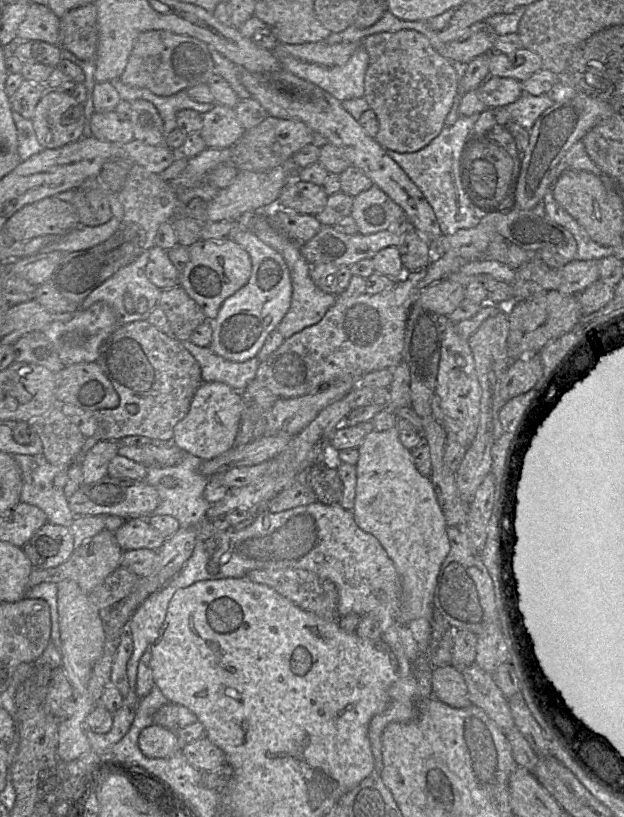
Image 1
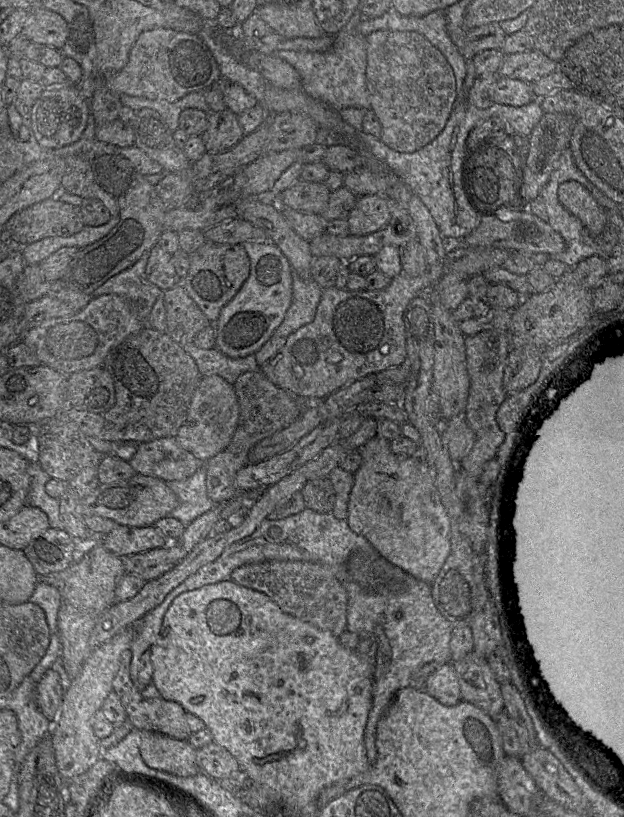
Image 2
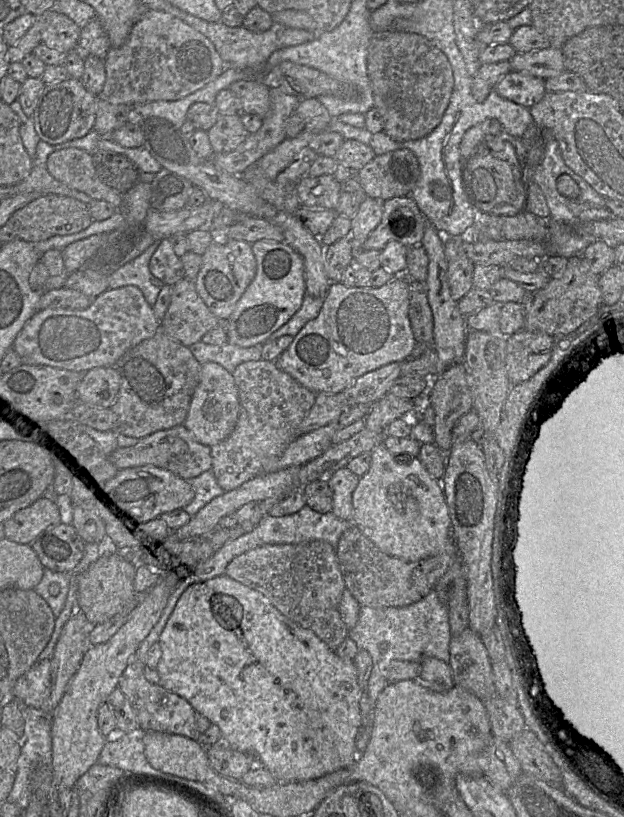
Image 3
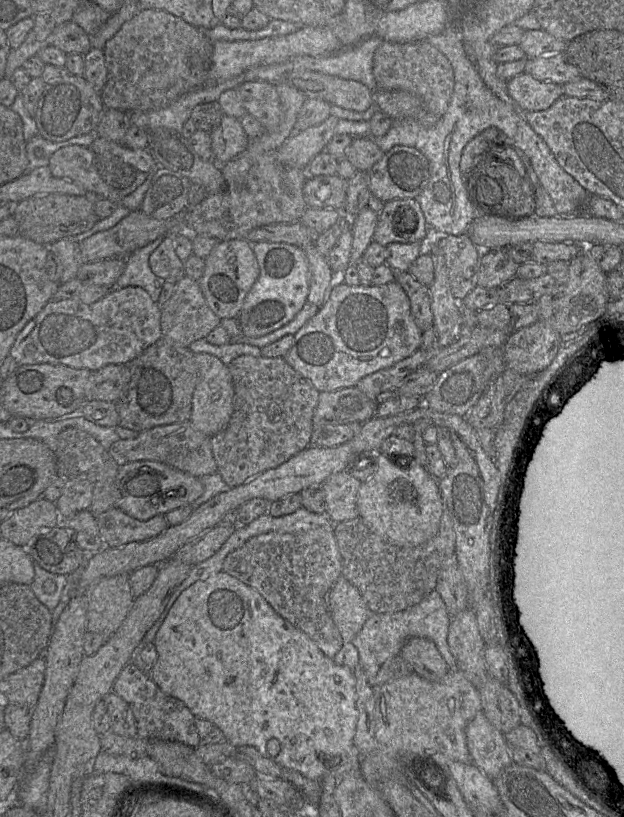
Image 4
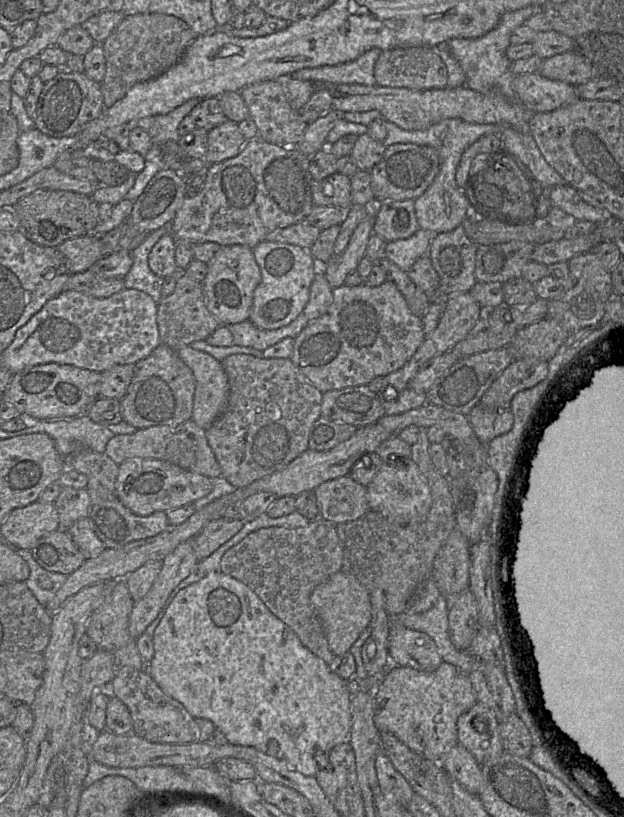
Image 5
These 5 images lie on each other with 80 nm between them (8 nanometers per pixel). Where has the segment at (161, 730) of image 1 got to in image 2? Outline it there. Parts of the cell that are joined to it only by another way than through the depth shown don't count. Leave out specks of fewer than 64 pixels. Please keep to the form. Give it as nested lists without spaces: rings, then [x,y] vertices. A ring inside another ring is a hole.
[[[141,730],[140,754],[147,766],[181,777],[198,774],[197,750],[187,740]]]

